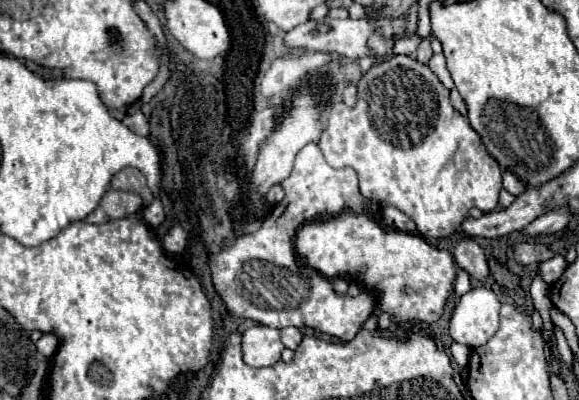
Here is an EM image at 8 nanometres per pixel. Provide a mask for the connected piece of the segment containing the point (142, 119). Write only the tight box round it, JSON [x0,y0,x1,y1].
[123,113,149,135]

